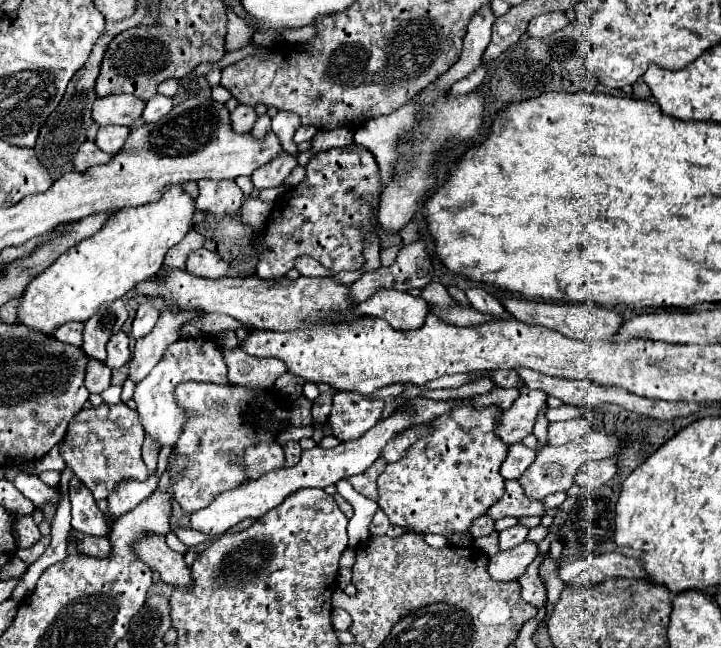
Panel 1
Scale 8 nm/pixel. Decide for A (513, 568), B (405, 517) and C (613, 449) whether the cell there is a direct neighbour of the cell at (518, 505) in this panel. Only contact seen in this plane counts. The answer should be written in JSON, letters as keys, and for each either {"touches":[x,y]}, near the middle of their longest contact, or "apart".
{"A":"apart","B":{"touches":[499,498]},"C":{"touches":[526,493]}}

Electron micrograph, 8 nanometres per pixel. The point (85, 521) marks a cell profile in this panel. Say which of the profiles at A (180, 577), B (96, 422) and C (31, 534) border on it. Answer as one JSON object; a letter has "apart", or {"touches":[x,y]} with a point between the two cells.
{"A":"apart","B":{"touches":[86,486]},"C":"apart"}

